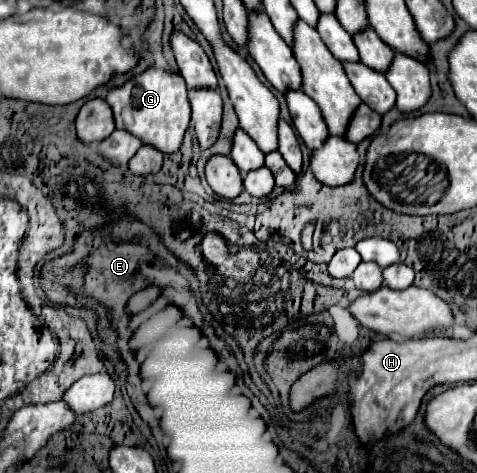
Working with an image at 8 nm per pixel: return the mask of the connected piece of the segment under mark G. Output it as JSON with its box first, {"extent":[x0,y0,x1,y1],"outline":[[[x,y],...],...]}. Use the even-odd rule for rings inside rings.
{"extent":[110,68,190,154],"outline":[[[148,68],[140,76],[128,80],[120,90],[120,98],[110,98],[110,108],[118,130],[126,130],[140,138],[144,144],[160,150],[162,154],[174,154],[182,146],[184,132],[190,122],[190,102],[184,78],[160,68]]]}

